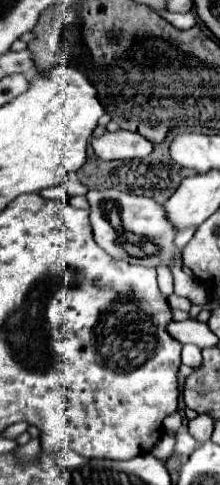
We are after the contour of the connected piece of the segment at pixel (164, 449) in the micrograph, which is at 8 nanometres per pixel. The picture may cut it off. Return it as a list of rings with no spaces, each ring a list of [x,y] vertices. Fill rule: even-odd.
[[[163,434],[161,440],[155,444],[155,448],[151,450],[151,454],[153,454],[155,458],[159,458],[159,460],[165,462],[165,460],[171,458],[173,450],[175,450],[175,438],[169,436],[169,434]]]

